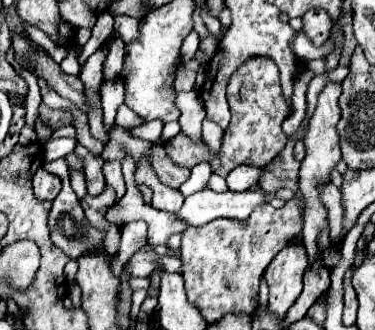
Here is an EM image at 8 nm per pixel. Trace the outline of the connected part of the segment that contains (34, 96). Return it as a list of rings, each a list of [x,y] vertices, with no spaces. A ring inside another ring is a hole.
[[[22,67],[19,68],[19,74],[21,74],[21,76],[24,77],[29,87],[29,91],[27,93],[25,102],[25,121],[28,126],[34,129],[35,116],[37,115],[38,106],[42,102],[42,96],[40,93],[37,77],[32,72],[24,69],[25,68]]]

